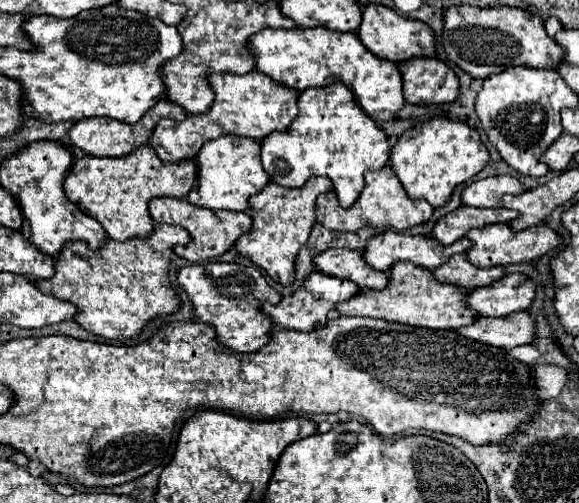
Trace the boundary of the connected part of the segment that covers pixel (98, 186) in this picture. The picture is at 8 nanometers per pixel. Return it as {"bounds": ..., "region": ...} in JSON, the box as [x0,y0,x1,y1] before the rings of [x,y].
{"bounds":[63,145,197,241],"region":[[[143,145],[129,157],[121,157],[121,159],[119,157],[105,159],[105,157],[91,157],[91,155],[77,159],[65,177],[63,189],[69,197],[69,201],[73,201],[79,209],[83,209],[87,215],[91,215],[93,219],[97,219],[103,225],[109,239],[127,241],[127,239],[147,239],[153,233],[155,225],[153,225],[153,219],[149,213],[151,199],[155,199],[155,197],[183,199],[193,189],[195,181],[197,181],[197,163],[195,161],[179,161],[177,165],[169,165],[157,157],[157,153],[151,149],[151,145]]]}

